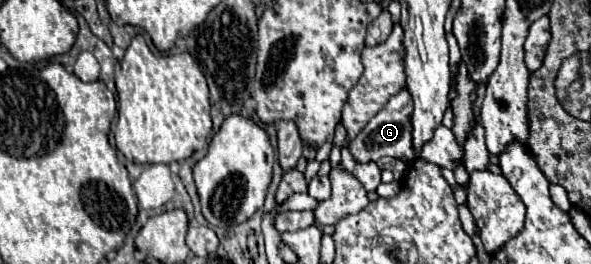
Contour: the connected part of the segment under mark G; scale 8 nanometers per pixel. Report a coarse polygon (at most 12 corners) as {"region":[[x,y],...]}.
{"region":[[395,93],[349,141],[357,161],[411,163],[413,97]]}

